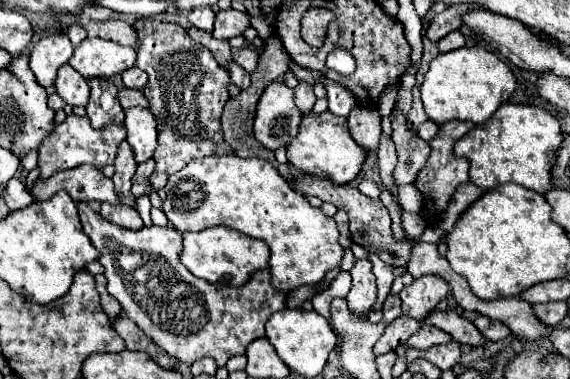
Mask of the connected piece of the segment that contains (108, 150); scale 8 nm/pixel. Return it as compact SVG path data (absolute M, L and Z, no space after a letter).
M70 114L62 124L58 124L48 138L44 138L44 144L40 144L38 152L38 166L40 166L40 178L48 178L58 170L76 168L82 164L90 164L94 168L104 168L108 164L114 164L114 158L118 154L120 142L126 138L126 128L120 124L104 126L100 130L94 130L88 122L88 116L78 118Z

